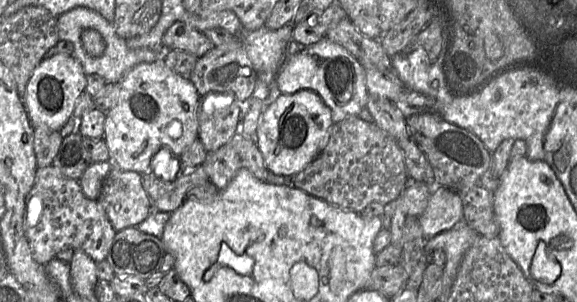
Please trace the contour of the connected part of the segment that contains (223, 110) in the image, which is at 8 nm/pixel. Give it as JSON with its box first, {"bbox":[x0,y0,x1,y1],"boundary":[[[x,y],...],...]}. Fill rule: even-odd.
{"bbox":[197,93,240,152],"boundary":[[[233,93],[201,96],[197,107],[198,139],[207,152],[227,144],[236,133],[240,120],[240,101]]]}

